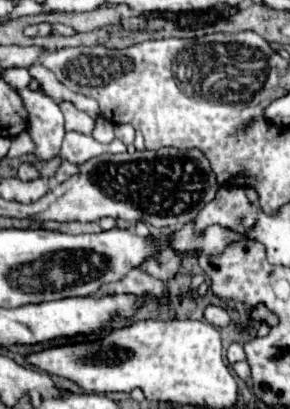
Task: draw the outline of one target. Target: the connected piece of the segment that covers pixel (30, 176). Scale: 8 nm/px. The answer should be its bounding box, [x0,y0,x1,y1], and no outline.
[18,163,40,181]

